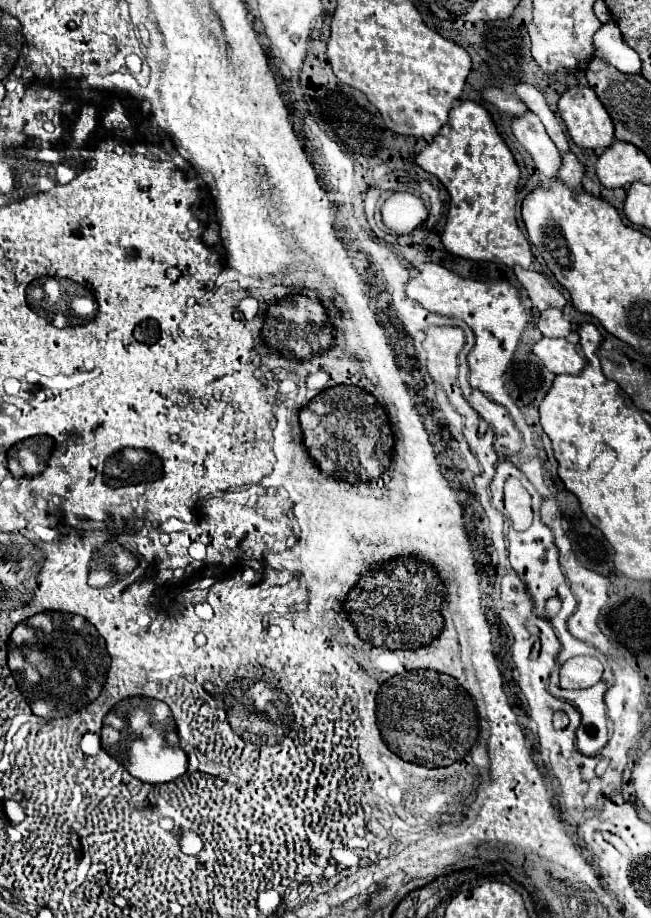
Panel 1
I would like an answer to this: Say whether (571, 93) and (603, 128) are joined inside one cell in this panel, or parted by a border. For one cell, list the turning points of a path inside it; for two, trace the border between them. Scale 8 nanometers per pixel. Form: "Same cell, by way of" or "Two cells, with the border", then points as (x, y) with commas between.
Same cell, by way of (586, 103), (594, 110)

